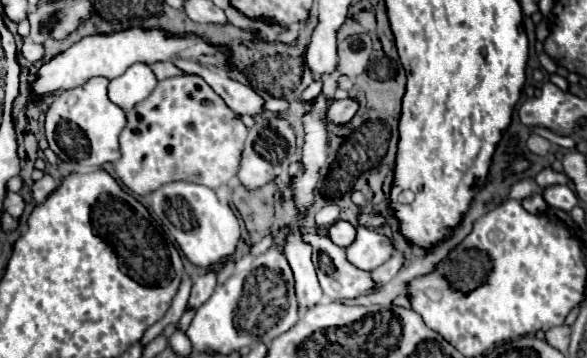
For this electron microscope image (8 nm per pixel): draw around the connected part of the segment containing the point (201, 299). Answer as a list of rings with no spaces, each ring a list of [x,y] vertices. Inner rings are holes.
[[[209,269],[195,279],[193,289],[191,289],[191,297],[189,297],[189,307],[197,309],[199,305],[203,305],[211,297],[213,291],[215,291],[215,271]]]

